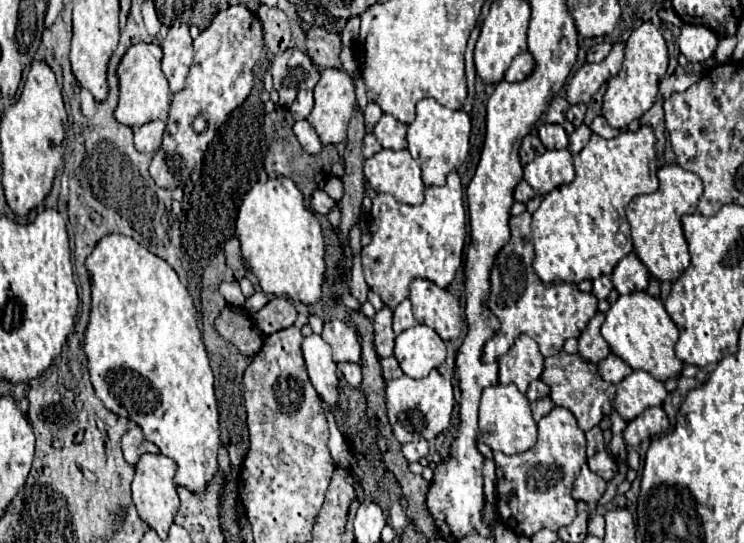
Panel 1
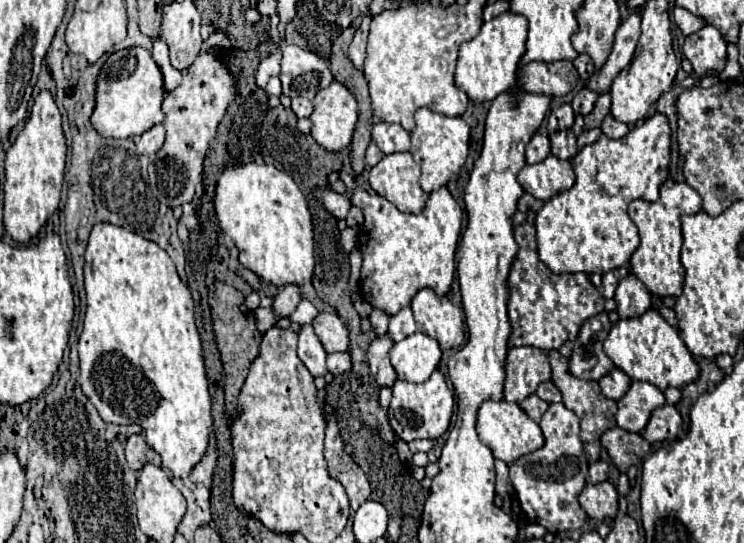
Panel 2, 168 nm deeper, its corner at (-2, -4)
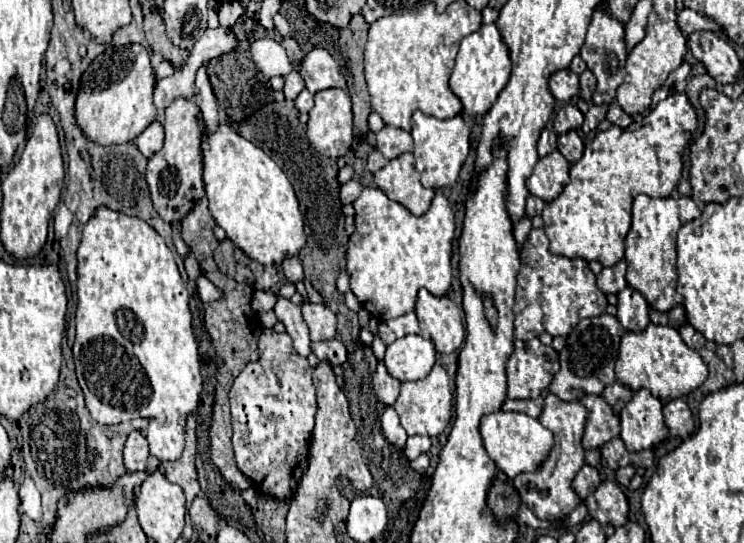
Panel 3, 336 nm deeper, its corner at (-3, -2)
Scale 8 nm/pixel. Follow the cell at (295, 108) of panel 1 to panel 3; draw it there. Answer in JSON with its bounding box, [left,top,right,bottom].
[295,90,313,114]

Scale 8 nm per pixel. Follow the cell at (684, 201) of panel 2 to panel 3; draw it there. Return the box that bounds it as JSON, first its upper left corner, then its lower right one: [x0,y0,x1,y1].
[625,194,701,312]

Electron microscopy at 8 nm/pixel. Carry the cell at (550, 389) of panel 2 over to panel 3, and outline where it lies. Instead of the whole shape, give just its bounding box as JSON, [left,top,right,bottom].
[549,314,623,402]

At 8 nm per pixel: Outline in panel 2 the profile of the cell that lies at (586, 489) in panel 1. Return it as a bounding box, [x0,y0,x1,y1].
[578,482,618,520]

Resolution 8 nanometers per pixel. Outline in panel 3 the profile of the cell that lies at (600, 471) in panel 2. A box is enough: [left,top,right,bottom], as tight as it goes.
[571,466,601,500]

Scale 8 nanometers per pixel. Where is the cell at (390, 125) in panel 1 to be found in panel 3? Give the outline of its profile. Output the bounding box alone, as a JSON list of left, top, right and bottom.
[377,126,413,160]

